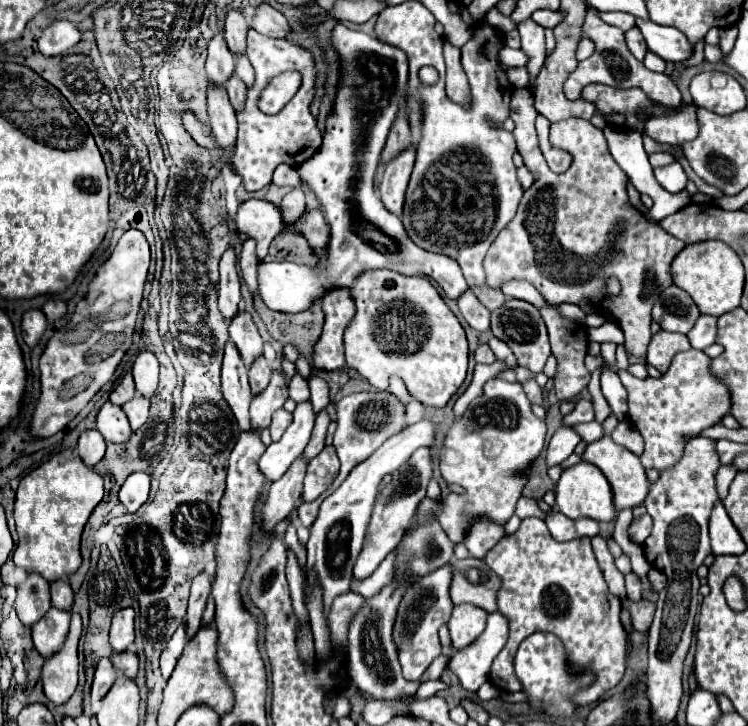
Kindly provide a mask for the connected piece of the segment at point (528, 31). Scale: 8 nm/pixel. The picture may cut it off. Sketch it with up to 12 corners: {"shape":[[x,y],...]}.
{"shape":[[529,18],[517,30],[533,82],[545,62],[545,28]]}

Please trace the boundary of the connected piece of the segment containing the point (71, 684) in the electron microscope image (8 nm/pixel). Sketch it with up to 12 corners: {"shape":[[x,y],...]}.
{"shape":[[81,616],[41,668],[43,692],[65,704],[77,688]]}

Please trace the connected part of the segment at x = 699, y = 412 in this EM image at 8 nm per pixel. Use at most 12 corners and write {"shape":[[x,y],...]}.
{"shape":[[679,352],[661,378],[619,378],[641,464],[677,464],[683,436],[721,422],[711,358]]}

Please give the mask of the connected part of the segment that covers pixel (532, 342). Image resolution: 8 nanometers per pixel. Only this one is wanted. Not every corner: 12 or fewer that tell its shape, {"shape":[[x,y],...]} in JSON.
{"shape":[[507,300],[491,332],[539,374],[551,356],[539,308]]}

